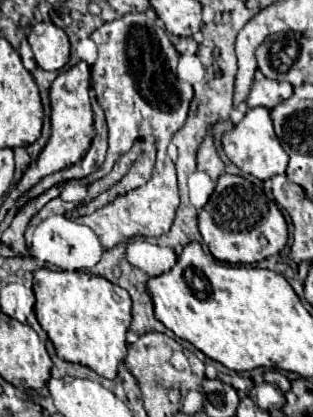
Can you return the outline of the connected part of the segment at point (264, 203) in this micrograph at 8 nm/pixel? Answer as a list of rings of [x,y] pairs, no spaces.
[[[222,174],[216,180],[216,188],[208,200],[208,204],[198,212],[198,228],[204,238],[204,244],[208,252],[226,264],[256,264],[272,254],[278,254],[286,242],[288,242],[288,228],[282,212],[278,210],[274,200],[268,200],[264,196],[264,190],[254,186],[242,176],[232,176],[232,174]]]

